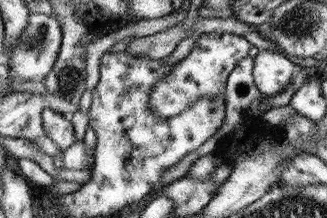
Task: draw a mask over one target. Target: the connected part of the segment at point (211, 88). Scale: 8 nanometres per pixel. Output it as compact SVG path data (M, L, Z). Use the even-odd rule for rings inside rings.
M221 31L200 35L187 56L175 63L173 69L153 85L149 93L149 101L147 101L149 110L155 117L166 120L178 116L185 108L189 108L195 98L205 98L215 104L214 101L219 100L219 96L221 96L219 106L224 107L227 74L233 70L235 65L240 65L243 60L247 59L247 50L251 46L244 36L233 33Z

